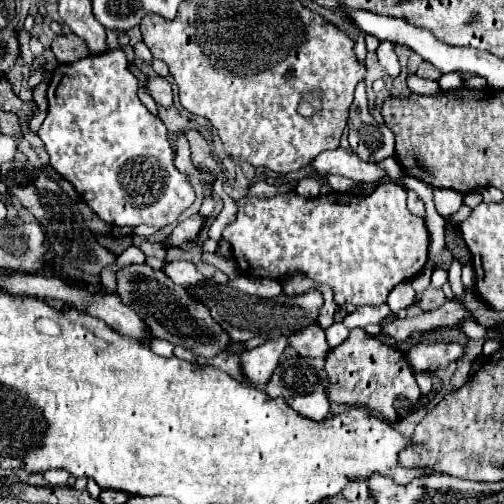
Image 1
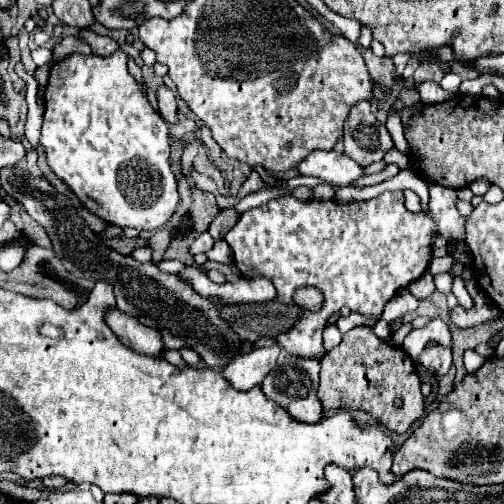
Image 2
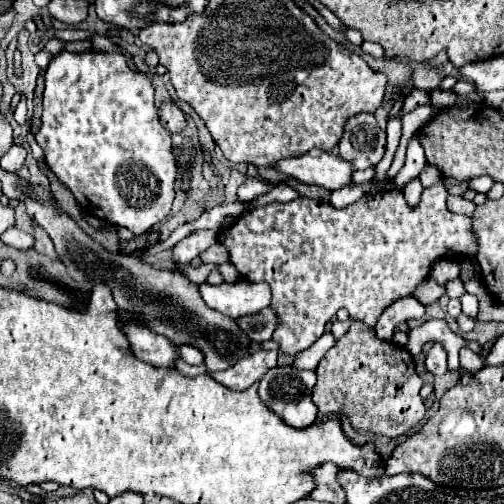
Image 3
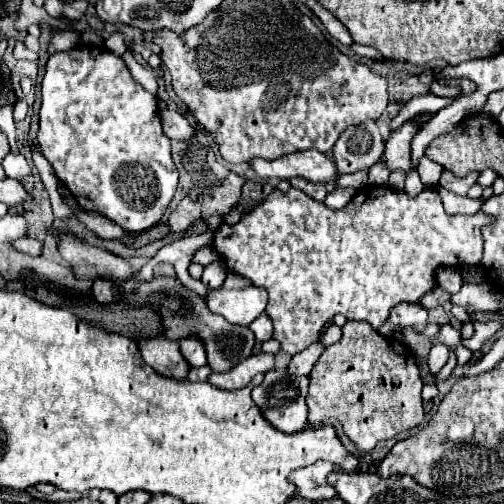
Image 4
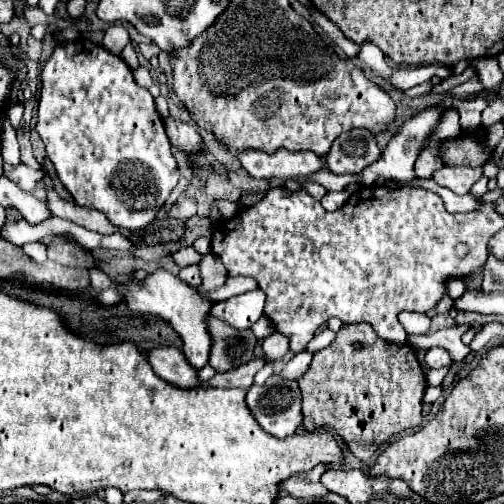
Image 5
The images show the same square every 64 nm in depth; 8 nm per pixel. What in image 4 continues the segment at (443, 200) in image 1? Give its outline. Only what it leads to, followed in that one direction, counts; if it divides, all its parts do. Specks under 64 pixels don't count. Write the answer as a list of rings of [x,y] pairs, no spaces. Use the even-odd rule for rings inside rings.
[[[364,186],[364,188],[360,188],[360,192],[354,196],[354,200],[352,200],[348,206],[344,206],[342,210],[332,210],[332,208],[328,208],[326,204],[316,202],[316,200],[312,200],[310,196],[306,196],[304,192],[292,188],[288,194],[272,192],[272,194],[266,198],[264,204],[260,204],[260,206],[256,206],[254,210],[242,214],[242,218],[240,218],[238,224],[234,224],[234,226],[222,224],[222,226],[216,230],[216,234],[214,234],[214,248],[216,248],[216,252],[222,256],[222,260],[226,262],[228,270],[232,270],[232,272],[236,272],[236,274],[240,274],[240,276],[252,280],[254,286],[262,286],[262,288],[268,290],[270,300],[268,300],[266,312],[270,314],[270,318],[272,318],[272,322],[274,322],[274,336],[272,336],[272,338],[280,342],[280,346],[282,346],[284,352],[288,352],[288,354],[294,356],[294,354],[302,352],[304,348],[308,348],[312,342],[316,342],[316,336],[322,332],[322,328],[326,326],[326,322],[334,318],[334,314],[344,312],[348,320],[364,320],[364,322],[368,322],[374,330],[378,330],[378,328],[386,322],[388,312],[390,312],[392,306],[396,306],[396,304],[402,302],[402,300],[406,300],[406,302],[420,302],[420,298],[422,298],[424,294],[428,294],[428,292],[436,286],[436,276],[434,276],[434,274],[436,274],[436,268],[438,268],[438,266],[478,264],[480,258],[482,258],[482,244],[484,244],[484,240],[482,240],[482,230],[480,230],[480,228],[482,228],[484,224],[488,224],[488,222],[492,222],[492,218],[486,216],[486,214],[482,214],[482,212],[476,212],[476,214],[472,214],[472,216],[460,216],[460,214],[458,214],[458,216],[450,216],[450,214],[446,214],[444,208],[442,208],[440,194],[438,194],[438,190],[434,190],[434,188],[424,188],[416,198],[410,198],[406,192],[402,192],[402,190],[390,190],[388,186],[376,186],[376,188]]]

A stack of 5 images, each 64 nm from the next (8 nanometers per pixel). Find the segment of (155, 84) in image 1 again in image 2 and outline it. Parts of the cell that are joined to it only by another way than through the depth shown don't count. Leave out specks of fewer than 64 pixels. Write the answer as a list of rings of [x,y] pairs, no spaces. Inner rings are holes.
[[[162,84],[156,92],[158,96],[158,110],[160,110],[160,116],[166,120],[166,122],[176,122],[176,116],[178,116],[178,108],[176,108],[176,96],[174,92]]]

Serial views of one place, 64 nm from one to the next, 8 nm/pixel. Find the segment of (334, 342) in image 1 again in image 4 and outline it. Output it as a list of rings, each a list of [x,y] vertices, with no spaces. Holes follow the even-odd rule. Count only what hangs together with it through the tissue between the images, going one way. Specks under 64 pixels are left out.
[[[318,340],[314,344],[310,344],[304,352],[298,352],[296,356],[292,356],[292,362],[288,364],[290,374],[298,374],[298,372],[310,372],[314,368],[314,364],[318,362],[318,358],[324,352],[324,344]]]

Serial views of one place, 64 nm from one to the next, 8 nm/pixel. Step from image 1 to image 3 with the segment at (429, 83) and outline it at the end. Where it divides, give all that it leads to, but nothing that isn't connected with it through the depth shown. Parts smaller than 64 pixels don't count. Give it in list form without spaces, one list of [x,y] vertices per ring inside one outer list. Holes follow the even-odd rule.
[[[435,88],[430,91],[432,105],[440,109],[452,106],[457,99],[457,96],[450,90],[442,90]]]

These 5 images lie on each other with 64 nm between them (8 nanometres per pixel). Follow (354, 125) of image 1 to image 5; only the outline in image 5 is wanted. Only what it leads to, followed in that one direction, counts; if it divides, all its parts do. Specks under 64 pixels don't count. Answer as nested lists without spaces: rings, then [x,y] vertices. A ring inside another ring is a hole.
[[[356,128],[340,134],[340,138],[332,144],[326,162],[328,170],[334,174],[356,174],[374,164],[380,154],[382,150],[376,144],[376,136],[368,130]]]

